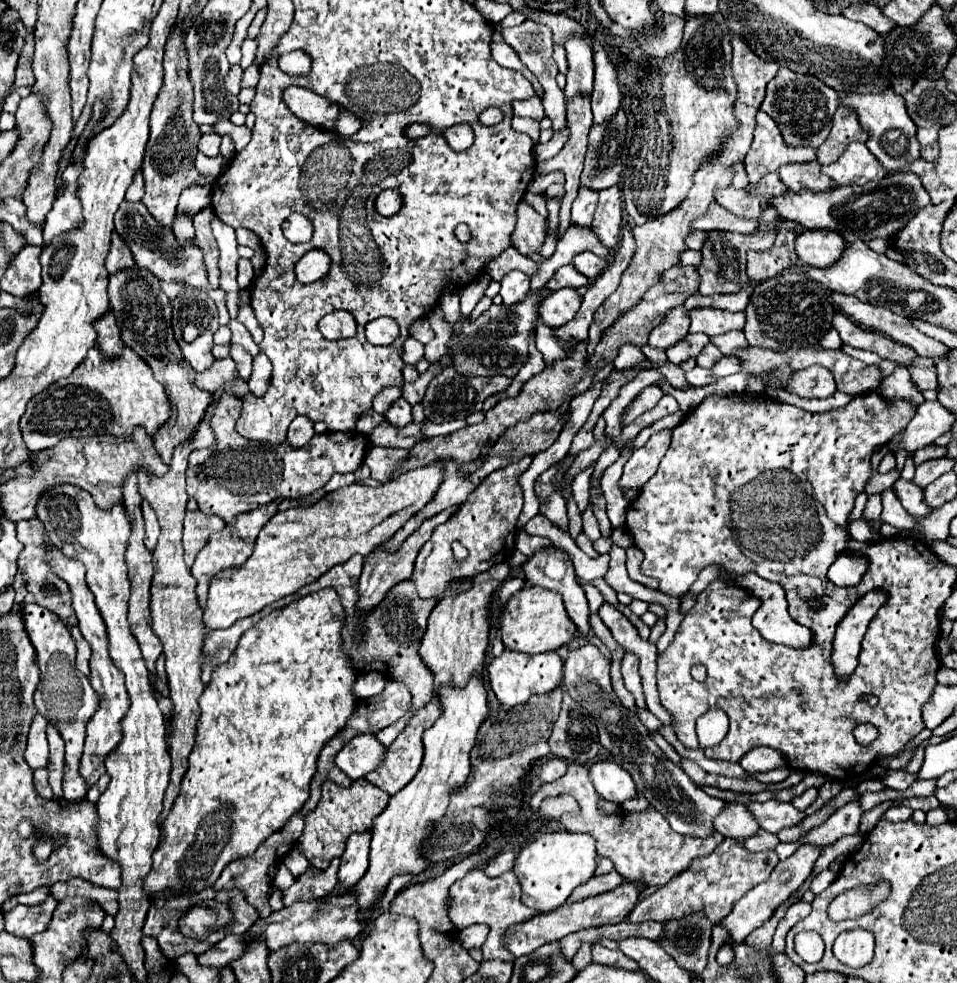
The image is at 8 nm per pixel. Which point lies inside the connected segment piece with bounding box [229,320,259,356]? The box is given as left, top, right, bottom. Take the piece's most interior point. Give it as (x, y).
(241, 335)

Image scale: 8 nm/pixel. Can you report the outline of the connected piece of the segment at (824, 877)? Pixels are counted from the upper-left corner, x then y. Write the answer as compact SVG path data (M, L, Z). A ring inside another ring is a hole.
M829 869L822 871L812 882L810 890L816 895L821 893L822 890L825 890L828 887L828 884L831 884L831 878L833 883L836 880L837 875Z

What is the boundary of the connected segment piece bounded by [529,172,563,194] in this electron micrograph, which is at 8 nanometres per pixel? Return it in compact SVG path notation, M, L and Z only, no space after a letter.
M555 172L555 174L545 174L545 176L537 174L537 176L533 178L533 182L529 184L529 192L533 192L533 194L545 194L547 186L551 186L553 182L561 182L561 184L563 184L563 174L559 174L559 172Z

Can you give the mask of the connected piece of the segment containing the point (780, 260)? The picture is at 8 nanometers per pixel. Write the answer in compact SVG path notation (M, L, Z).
M779 230L775 246L765 252L747 252L747 276L753 282L763 282L767 278L775 278L785 268L791 268L797 262L797 254L793 248L795 232Z

